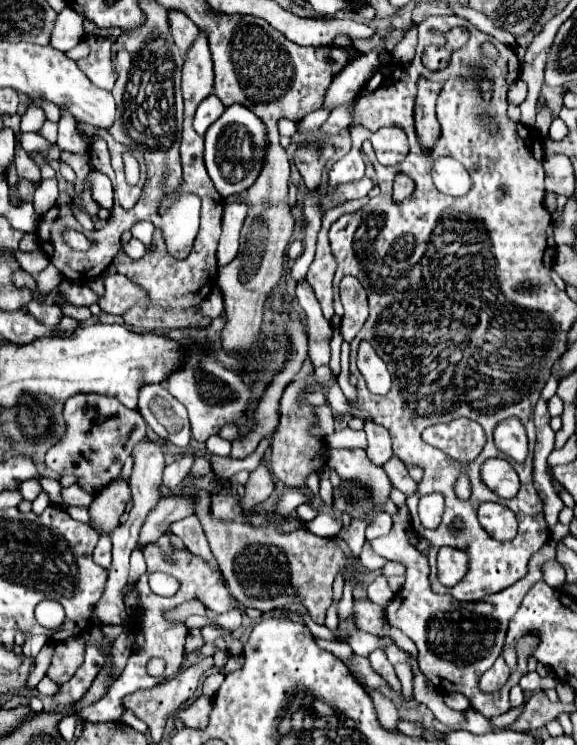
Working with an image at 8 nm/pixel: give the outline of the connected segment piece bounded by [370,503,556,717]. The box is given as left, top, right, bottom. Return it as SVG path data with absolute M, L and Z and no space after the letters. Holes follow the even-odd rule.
M406 503L398 507L396 515L392 517L394 525L388 535L380 536L372 543L372 549L382 555L388 561L398 561L406 567L406 587L402 587L400 593L392 599L392 603L386 609L388 623L404 631L418 647L420 653L420 671L424 677L436 685L440 691L456 691L468 697L470 707L482 713L484 717L496 717L502 713L508 713L512 705L508 703L508 687L500 687L496 693L482 693L478 687L480 677L484 671L488 671L504 647L504 637L508 631L508 621L518 611L520 601L524 599L526 591L542 579L540 565L548 559L556 557L556 539L550 539L548 545L544 545L536 555L530 559L530 571L528 577L520 579L516 585L494 593L492 597L484 597L484 601L476 603L458 603L450 595L436 595L430 587L430 565L426 555L422 555L408 539L406 531L410 527L410 513ZM470 605L492 605L486 615L476 613Z

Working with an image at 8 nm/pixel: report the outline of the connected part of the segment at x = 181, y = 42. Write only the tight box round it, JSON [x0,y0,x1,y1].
[168,11,198,53]

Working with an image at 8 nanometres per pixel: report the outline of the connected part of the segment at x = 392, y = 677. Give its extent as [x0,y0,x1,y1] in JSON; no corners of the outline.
[368,647,400,693]

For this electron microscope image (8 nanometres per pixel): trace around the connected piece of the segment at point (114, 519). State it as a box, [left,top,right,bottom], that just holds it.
[88,481,130,533]

